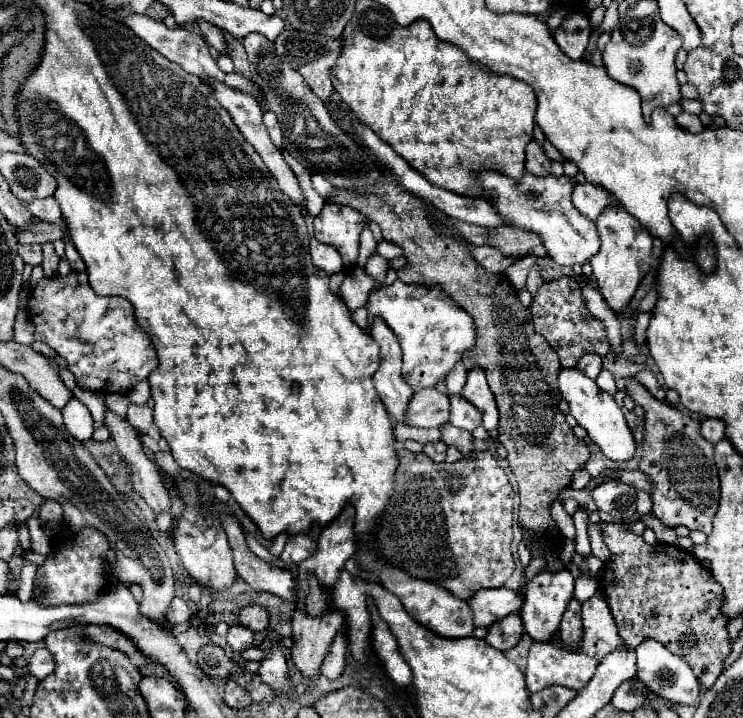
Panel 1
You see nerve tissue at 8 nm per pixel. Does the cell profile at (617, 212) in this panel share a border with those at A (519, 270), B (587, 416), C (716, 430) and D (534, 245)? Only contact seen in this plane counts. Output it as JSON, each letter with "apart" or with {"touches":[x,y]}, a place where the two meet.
{"A":"apart","B":"apart","C":"apart","D":"apart"}

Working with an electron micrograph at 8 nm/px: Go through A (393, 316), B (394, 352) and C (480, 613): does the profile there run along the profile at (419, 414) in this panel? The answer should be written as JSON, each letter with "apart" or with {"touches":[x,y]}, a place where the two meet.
{"A":{"touches":[424,388]},"B":{"touches":[406,407]},"C":"apart"}

